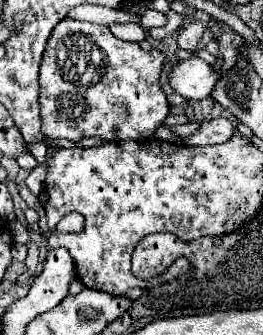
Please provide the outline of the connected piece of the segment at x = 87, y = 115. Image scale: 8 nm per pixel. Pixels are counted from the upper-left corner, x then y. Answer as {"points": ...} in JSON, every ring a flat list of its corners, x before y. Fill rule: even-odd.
{"points":[[63,19,53,35,57,43,55,49,45,49,41,71,39,71,39,103,41,103,41,133,47,139,69,139,79,141,83,137,99,137,105,141,133,139,143,141,151,139,157,127,165,121,169,113,169,103,165,93,159,87,159,75,165,63,165,55,157,49,149,53,143,51,137,43,119,41,107,27]]}

